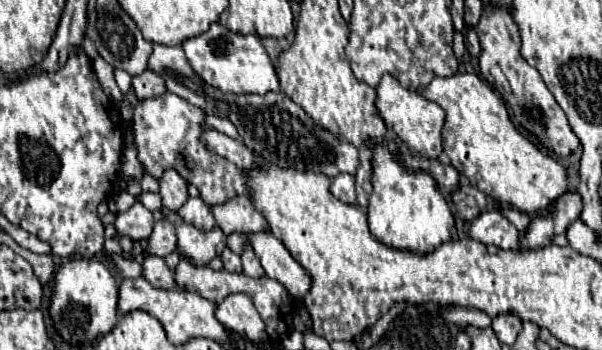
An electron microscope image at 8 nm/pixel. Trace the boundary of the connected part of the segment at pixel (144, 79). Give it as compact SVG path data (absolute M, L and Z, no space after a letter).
M145 70L143 74L133 76L133 90L139 100L157 98L167 92L165 82L161 82L161 78L157 78L157 74L153 74L153 70Z

